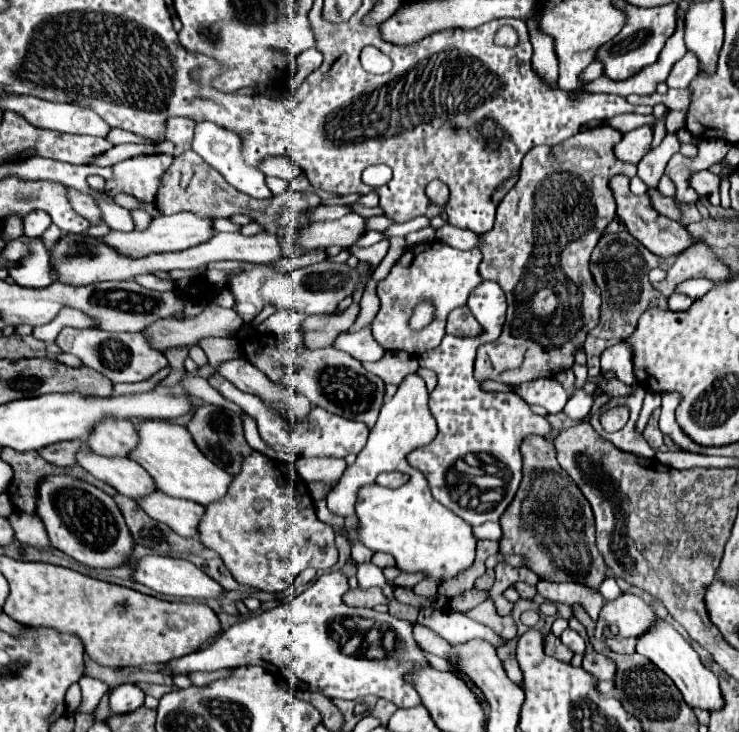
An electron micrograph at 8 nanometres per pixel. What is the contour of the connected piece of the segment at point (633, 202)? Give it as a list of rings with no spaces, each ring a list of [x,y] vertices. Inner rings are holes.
[[[616,175],[616,177],[610,179],[610,187],[614,191],[616,205],[618,205],[618,217],[624,221],[628,233],[632,233],[632,237],[636,237],[648,251],[652,251],[658,257],[672,257],[672,255],[684,253],[686,249],[690,249],[696,243],[696,239],[688,233],[688,229],[682,223],[658,215],[652,209],[648,195],[636,197],[636,195],[630,193],[628,185],[630,185],[630,179],[624,177],[624,175]]]

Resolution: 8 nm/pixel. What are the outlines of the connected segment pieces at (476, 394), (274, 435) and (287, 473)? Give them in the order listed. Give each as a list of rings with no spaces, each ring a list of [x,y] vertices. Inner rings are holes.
[[[484,281],[468,299],[468,307],[482,325],[480,337],[444,337],[442,343],[428,351],[418,355],[420,367],[432,369],[438,375],[438,385],[430,393],[428,407],[435,416],[438,433],[430,445],[424,445],[420,449],[414,449],[406,459],[410,467],[418,469],[432,491],[432,497],[440,501],[444,507],[454,511],[458,517],[468,521],[470,525],[482,525],[486,521],[498,521],[512,503],[512,497],[516,495],[516,489],[520,487],[522,481],[522,457],[520,457],[520,445],[526,437],[530,435],[540,435],[540,437],[550,437],[552,435],[552,425],[548,423],[546,417],[536,415],[530,405],[516,393],[494,393],[494,391],[484,391],[480,383],[472,377],[474,371],[474,357],[476,349],[482,343],[494,341],[500,337],[504,317],[506,317],[506,299],[498,283],[494,281]],[[470,453],[490,453],[494,459],[498,473],[494,473],[502,485],[492,491],[482,491],[474,499],[452,499],[450,485],[446,481],[446,473],[452,469],[452,465],[470,455]]]
[[[212,373],[208,377],[210,385],[222,393],[224,399],[236,403],[244,413],[248,413],[250,417],[256,419],[258,423],[258,431],[260,431],[260,437],[274,449],[274,451],[284,451],[284,453],[292,453],[296,457],[346,457],[350,453],[360,453],[366,445],[366,439],[368,439],[368,433],[370,429],[358,421],[350,421],[350,419],[344,419],[344,417],[338,417],[338,415],[332,415],[328,413],[326,409],[320,409],[320,407],[312,407],[310,413],[300,419],[298,423],[294,423],[290,417],[284,417],[284,413],[280,413],[276,407],[268,405],[268,401],[262,401],[260,397],[256,395],[250,395],[250,393],[244,393],[240,389],[236,389],[230,381],[222,379]]]
[[[254,451],[244,459],[242,473],[234,477],[228,495],[222,501],[216,501],[206,507],[206,515],[198,529],[200,529],[200,541],[222,557],[224,565],[240,585],[248,585],[268,593],[284,591],[286,587],[292,585],[296,575],[308,567],[330,569],[338,561],[334,531],[330,529],[330,525],[324,525],[316,517],[310,491],[296,473],[294,465],[270,459],[258,451]]]

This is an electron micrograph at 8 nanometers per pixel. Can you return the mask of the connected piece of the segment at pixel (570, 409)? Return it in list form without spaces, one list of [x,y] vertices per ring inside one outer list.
[[[578,379],[574,395],[568,399],[568,403],[564,407],[564,413],[574,421],[586,419],[588,413],[590,413],[590,407],[592,407],[592,395],[586,395],[582,391],[582,385],[584,385],[584,379]]]

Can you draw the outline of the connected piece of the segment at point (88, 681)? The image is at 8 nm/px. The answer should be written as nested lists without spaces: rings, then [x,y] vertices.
[[[82,677],[80,681],[82,700],[77,713],[95,714],[96,705],[100,703],[102,695],[108,691],[108,685],[94,677]]]

